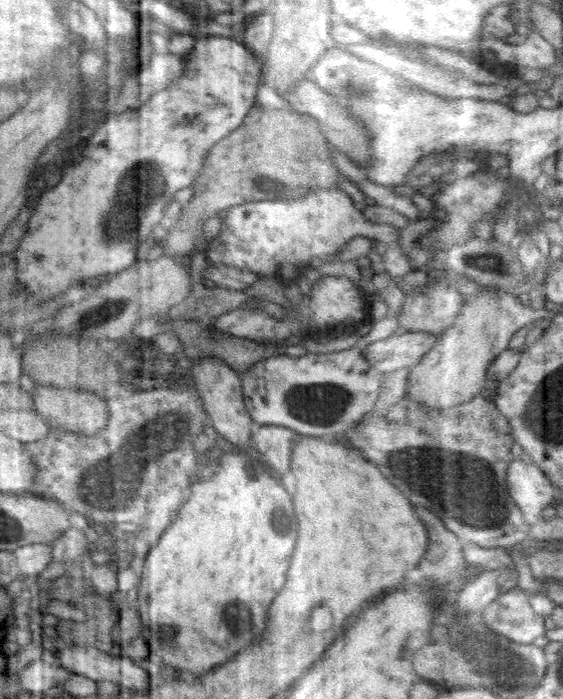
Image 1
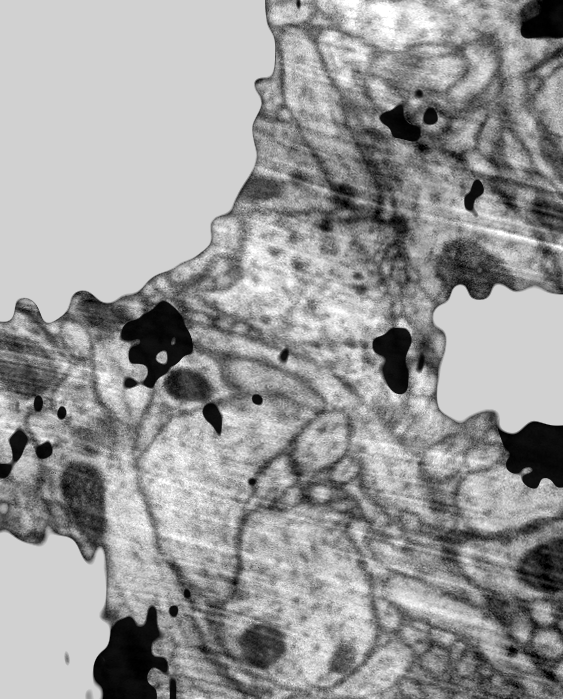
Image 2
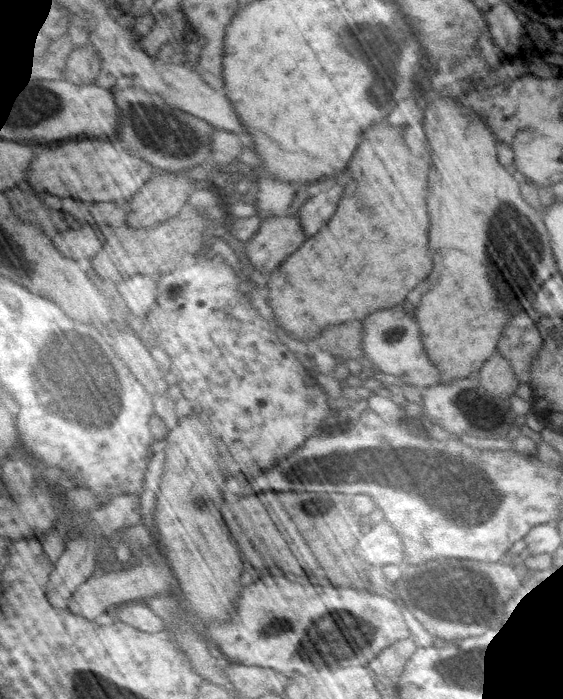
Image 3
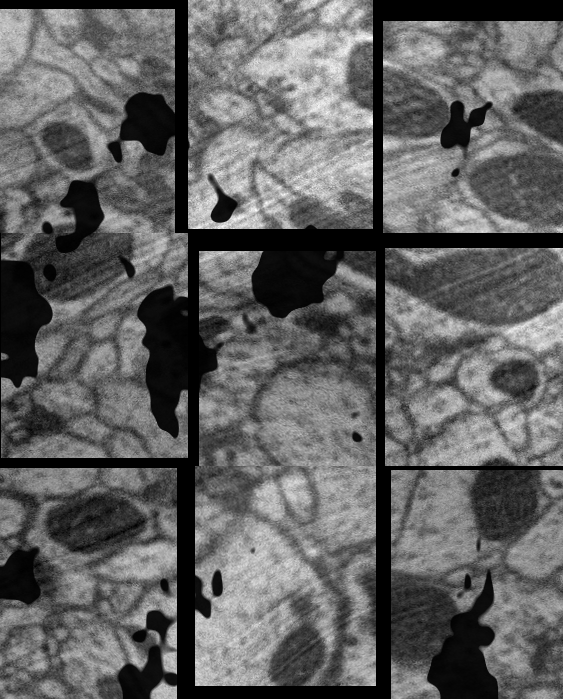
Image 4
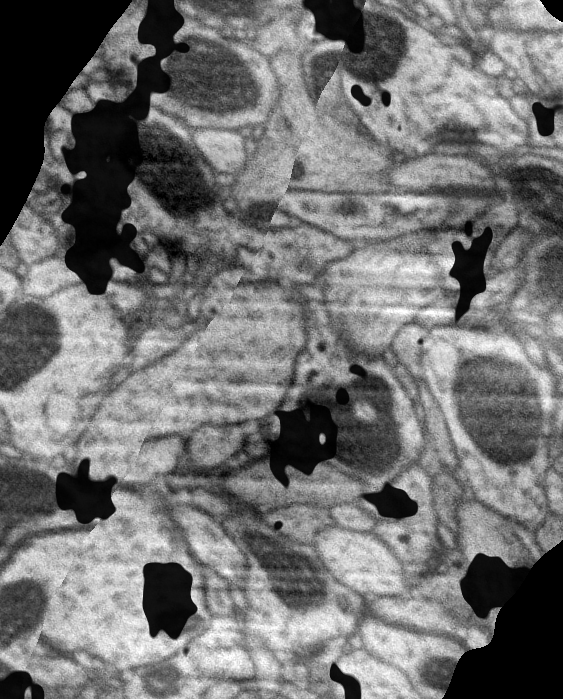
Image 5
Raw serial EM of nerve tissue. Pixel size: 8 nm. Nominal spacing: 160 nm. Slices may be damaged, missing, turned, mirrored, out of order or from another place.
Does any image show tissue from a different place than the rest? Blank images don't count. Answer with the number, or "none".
none

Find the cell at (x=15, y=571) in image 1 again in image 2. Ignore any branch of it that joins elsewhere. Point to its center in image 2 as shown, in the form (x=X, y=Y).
(x=547, y=644)

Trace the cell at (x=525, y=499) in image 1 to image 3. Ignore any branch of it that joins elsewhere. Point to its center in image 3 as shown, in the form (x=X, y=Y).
(x=555, y=300)

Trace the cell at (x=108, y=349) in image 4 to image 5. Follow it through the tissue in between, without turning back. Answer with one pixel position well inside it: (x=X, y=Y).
(x=412, y=538)

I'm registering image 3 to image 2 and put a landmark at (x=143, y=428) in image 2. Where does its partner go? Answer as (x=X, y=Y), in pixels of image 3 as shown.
(x=435, y=288)

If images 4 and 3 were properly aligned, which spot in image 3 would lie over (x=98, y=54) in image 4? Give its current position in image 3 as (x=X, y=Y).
(x=18, y=598)

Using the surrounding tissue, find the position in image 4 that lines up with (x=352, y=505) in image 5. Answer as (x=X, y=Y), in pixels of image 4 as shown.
(x=114, y=426)

